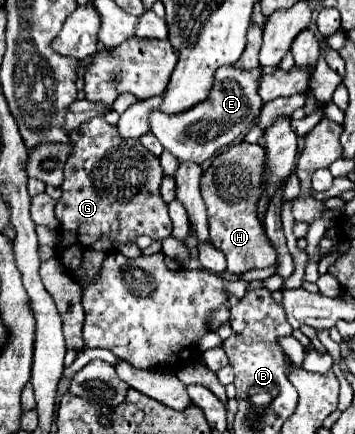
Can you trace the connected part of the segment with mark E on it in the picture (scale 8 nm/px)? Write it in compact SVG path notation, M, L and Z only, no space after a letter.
M232 65L220 67L214 75L214 87L206 101L198 103L198 107L190 107L190 111L182 111L182 115L166 115L162 111L154 111L150 115L150 129L158 137L158 141L180 161L194 161L204 163L210 159L220 147L234 143L240 133L244 135L248 129L254 127L260 107L264 105L256 83L262 75L262 69L256 71L240 71Z

